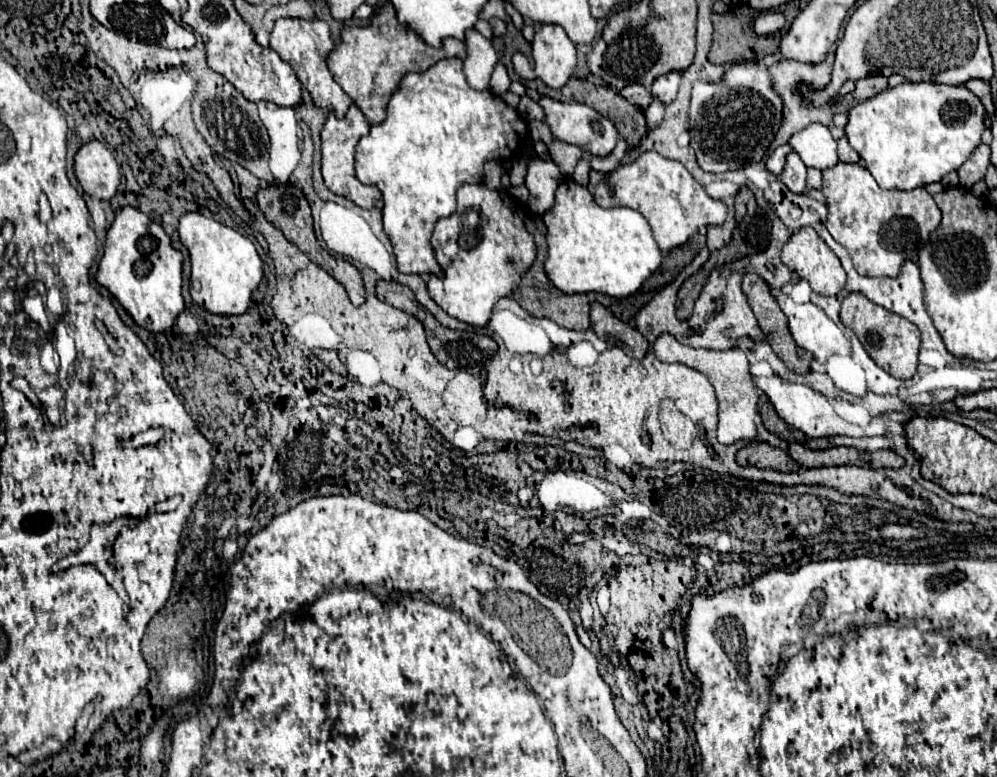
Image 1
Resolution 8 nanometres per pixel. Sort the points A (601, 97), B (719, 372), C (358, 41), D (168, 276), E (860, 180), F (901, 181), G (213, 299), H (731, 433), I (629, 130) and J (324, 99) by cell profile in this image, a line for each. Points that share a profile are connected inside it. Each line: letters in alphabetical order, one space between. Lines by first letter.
A I
B H
C
D
E
F
G
J

